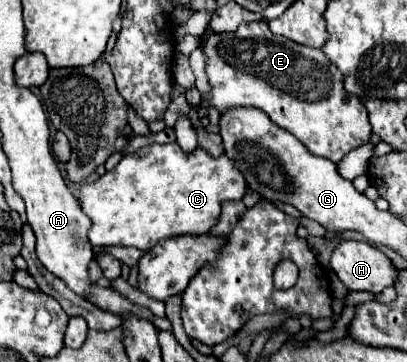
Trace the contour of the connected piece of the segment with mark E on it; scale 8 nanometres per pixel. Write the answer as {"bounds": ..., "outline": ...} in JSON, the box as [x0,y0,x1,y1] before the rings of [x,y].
{"bounds":[203,19,371,164],"outline":[[[265,19],[241,25],[235,33],[207,33],[205,41],[207,45],[203,45],[203,49],[207,53],[207,77],[211,83],[209,103],[213,103],[219,113],[237,105],[257,107],[265,111],[275,125],[293,133],[313,155],[325,157],[335,164],[349,151],[369,143],[371,123],[367,119],[365,105],[361,99],[355,99],[355,95],[347,95],[343,89],[343,75],[339,75],[339,69],[323,55],[321,49],[273,35]]]}

